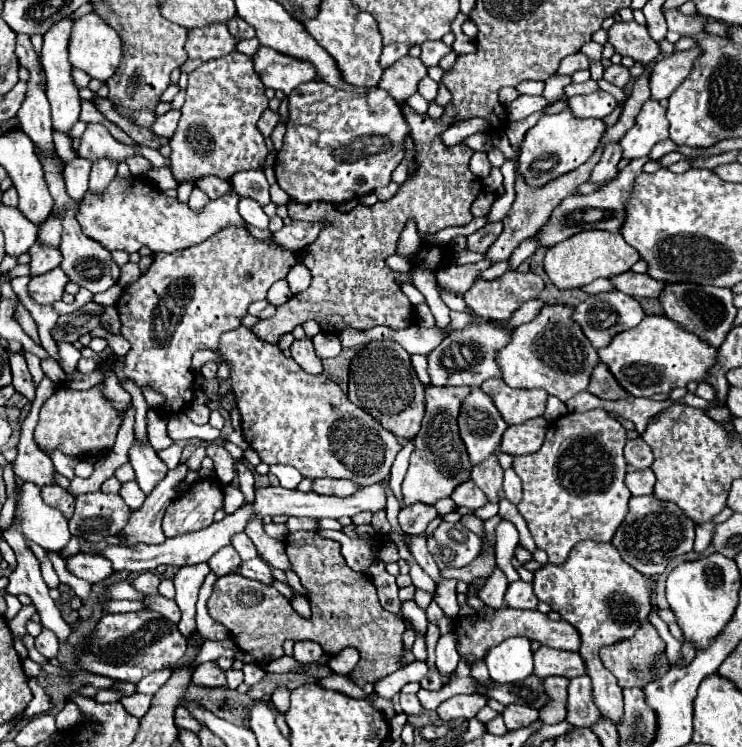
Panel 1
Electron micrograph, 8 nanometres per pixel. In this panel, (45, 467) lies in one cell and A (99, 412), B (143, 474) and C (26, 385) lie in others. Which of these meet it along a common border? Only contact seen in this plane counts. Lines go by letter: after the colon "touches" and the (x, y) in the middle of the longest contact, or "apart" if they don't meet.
A: touches (37, 421)
B: apart
C: touches (35, 393)

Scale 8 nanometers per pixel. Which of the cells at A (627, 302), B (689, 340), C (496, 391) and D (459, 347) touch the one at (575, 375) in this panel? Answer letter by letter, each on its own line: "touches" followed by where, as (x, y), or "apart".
A: touches (581, 329)
B: touches (597, 355)
C: touches (523, 388)
D: touches (499, 351)

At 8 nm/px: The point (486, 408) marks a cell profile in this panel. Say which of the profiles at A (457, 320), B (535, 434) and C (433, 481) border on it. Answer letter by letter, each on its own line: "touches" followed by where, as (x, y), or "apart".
A: apart
B: touches (502, 435)
C: touches (458, 429)

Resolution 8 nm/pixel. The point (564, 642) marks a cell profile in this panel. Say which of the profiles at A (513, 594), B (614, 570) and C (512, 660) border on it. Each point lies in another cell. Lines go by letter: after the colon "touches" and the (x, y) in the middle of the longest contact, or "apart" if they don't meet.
A: touches (520, 608)
B: touches (576, 631)
C: touches (506, 639)

